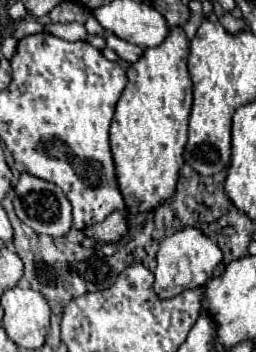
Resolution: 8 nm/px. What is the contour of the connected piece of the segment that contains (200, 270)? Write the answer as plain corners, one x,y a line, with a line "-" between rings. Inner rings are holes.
184,227
184,229
180,229
180,231
176,231
174,235
166,237
166,239
162,241
162,245
160,245
160,251
158,251
158,255
156,255
156,263
158,263
158,265
156,265
156,271
154,271
154,275
156,275
154,291
158,293
158,297
170,299
170,297
182,293
184,289
200,287
200,285
204,285
204,283
212,277
212,273
214,273
214,269
216,269
216,265
218,265
220,261
222,261
222,251
220,251
220,247
218,247
208,235
204,235
202,229
198,229
198,227
-
184,257
186,257
186,261
188,261
188,267
192,267
192,281
190,281
188,285
180,285
180,283
178,283
178,263
180,263

